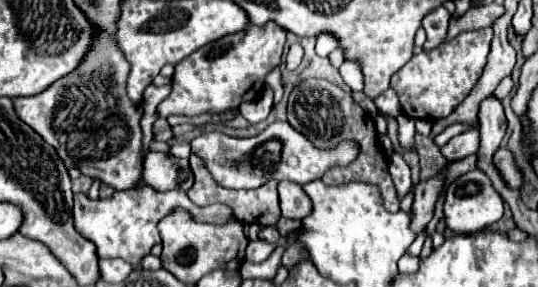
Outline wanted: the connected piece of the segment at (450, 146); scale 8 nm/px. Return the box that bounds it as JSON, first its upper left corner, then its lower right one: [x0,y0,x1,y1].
[442,130,480,162]

